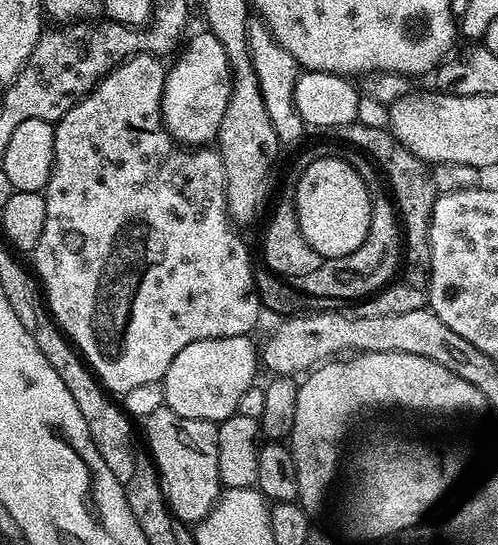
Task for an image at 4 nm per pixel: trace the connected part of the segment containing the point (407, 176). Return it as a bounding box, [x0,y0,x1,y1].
[334,120,438,316]

